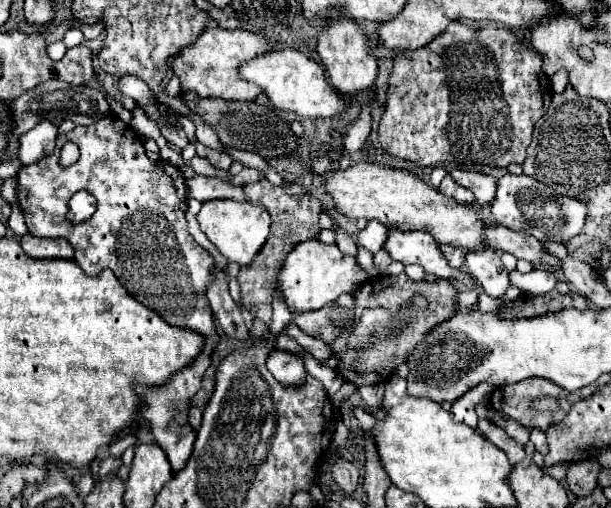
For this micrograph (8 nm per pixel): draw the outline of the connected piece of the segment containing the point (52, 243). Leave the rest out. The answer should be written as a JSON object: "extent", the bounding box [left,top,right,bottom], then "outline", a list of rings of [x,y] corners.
{"extent":[22,233,74,259],"outline":[[[26,233],[22,237],[22,249],[34,259],[72,259],[74,249],[62,237],[34,237]]]}

